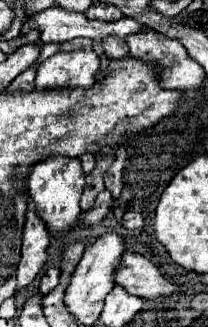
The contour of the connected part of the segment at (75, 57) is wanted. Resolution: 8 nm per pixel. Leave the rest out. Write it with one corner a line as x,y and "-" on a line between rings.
77,49
71,53
55,53
37,65
37,89
61,89
83,87
89,89
95,83
99,71
99,57
93,49

